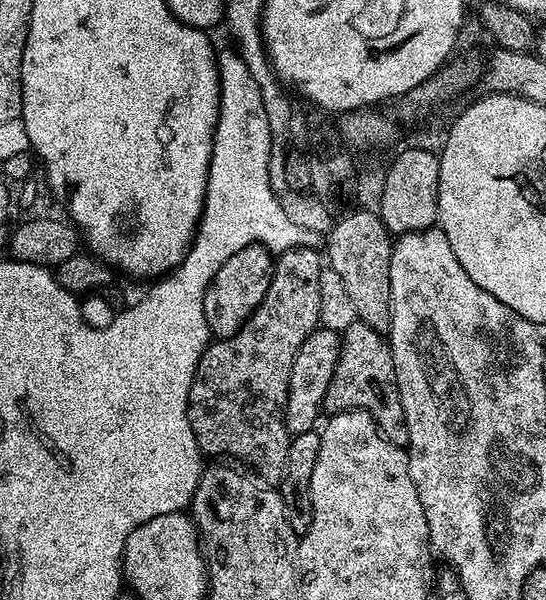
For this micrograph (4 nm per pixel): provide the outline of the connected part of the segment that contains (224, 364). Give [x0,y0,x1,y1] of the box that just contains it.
[188,247,324,485]

